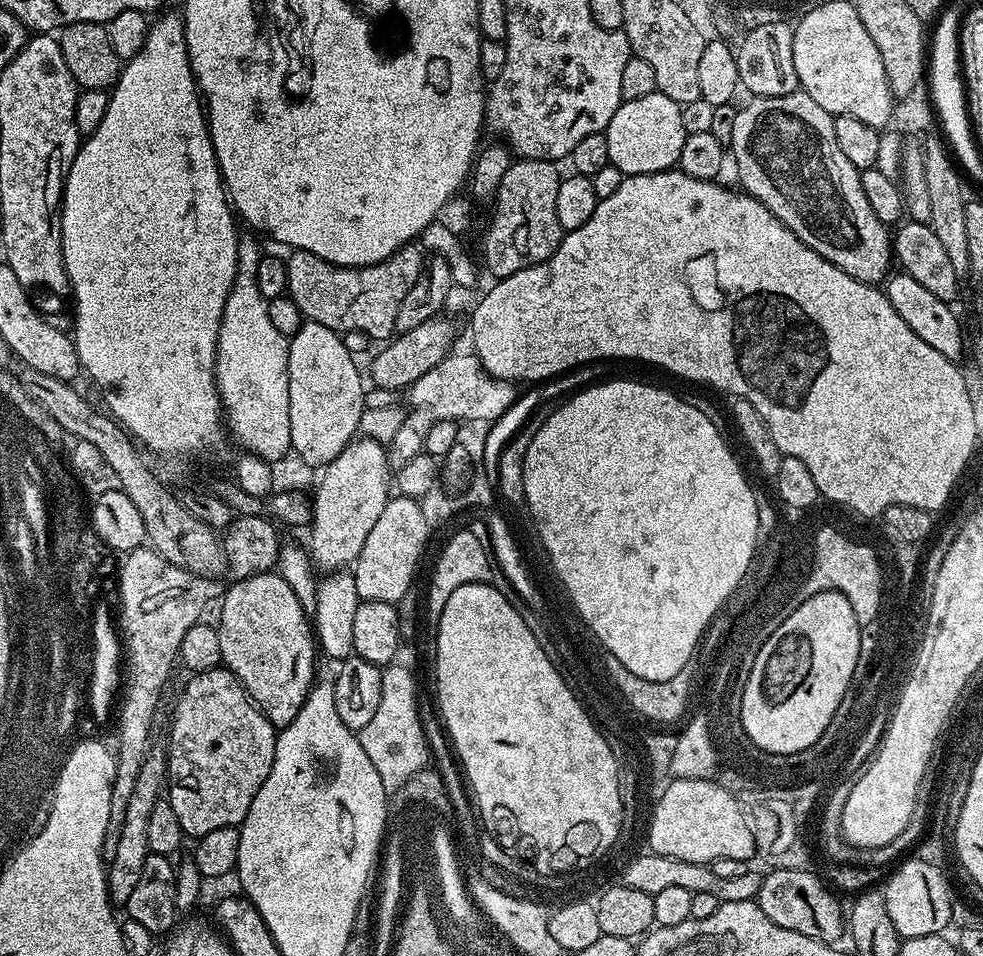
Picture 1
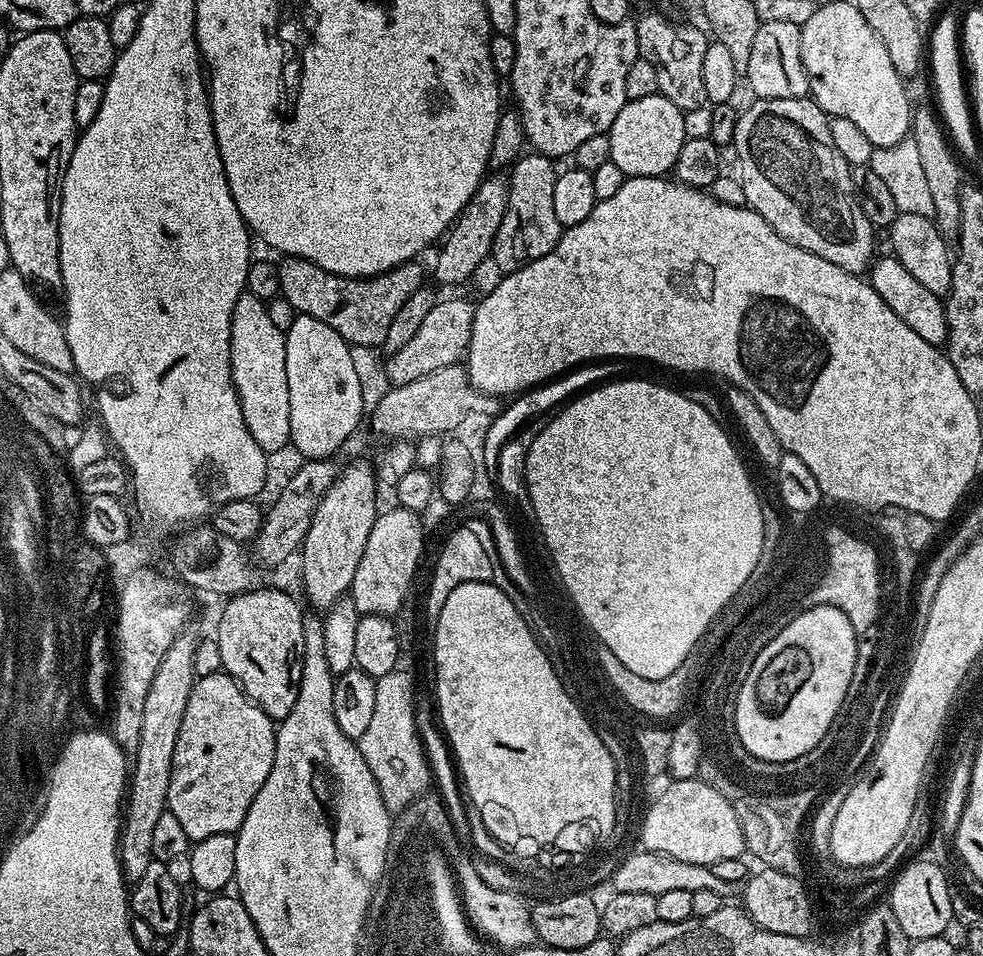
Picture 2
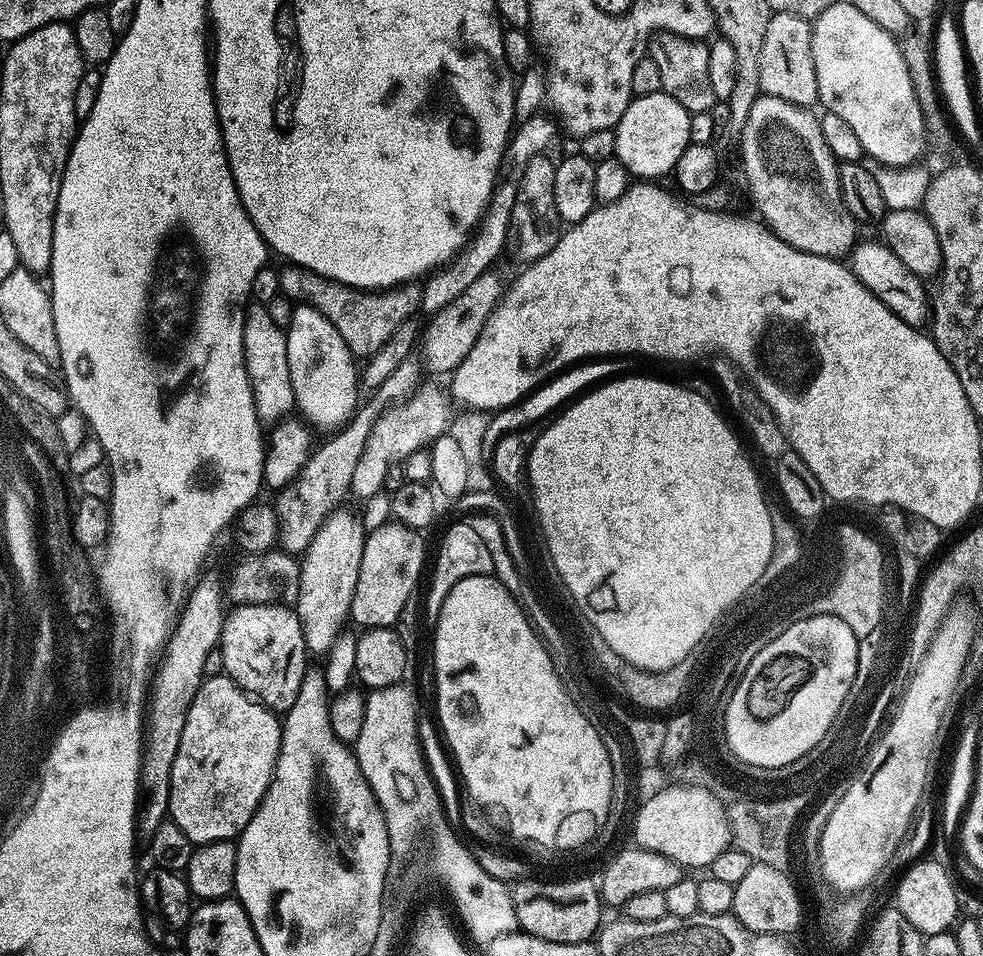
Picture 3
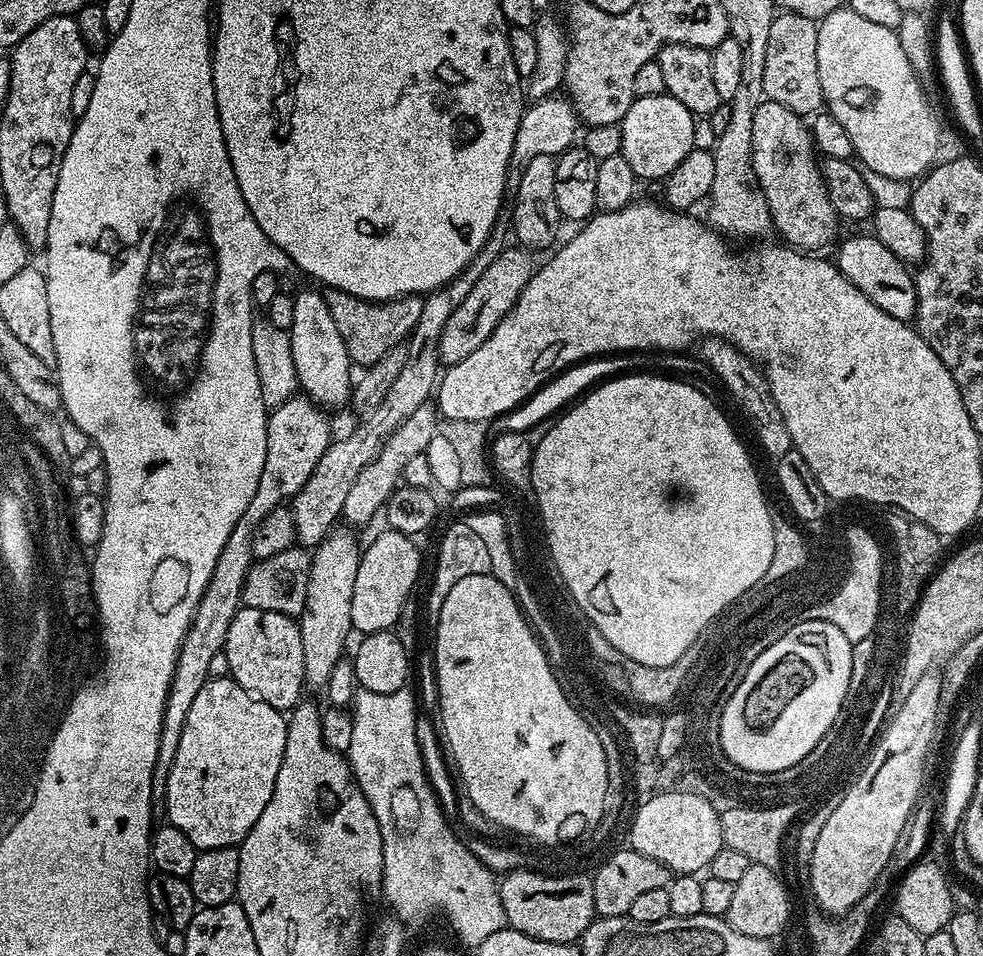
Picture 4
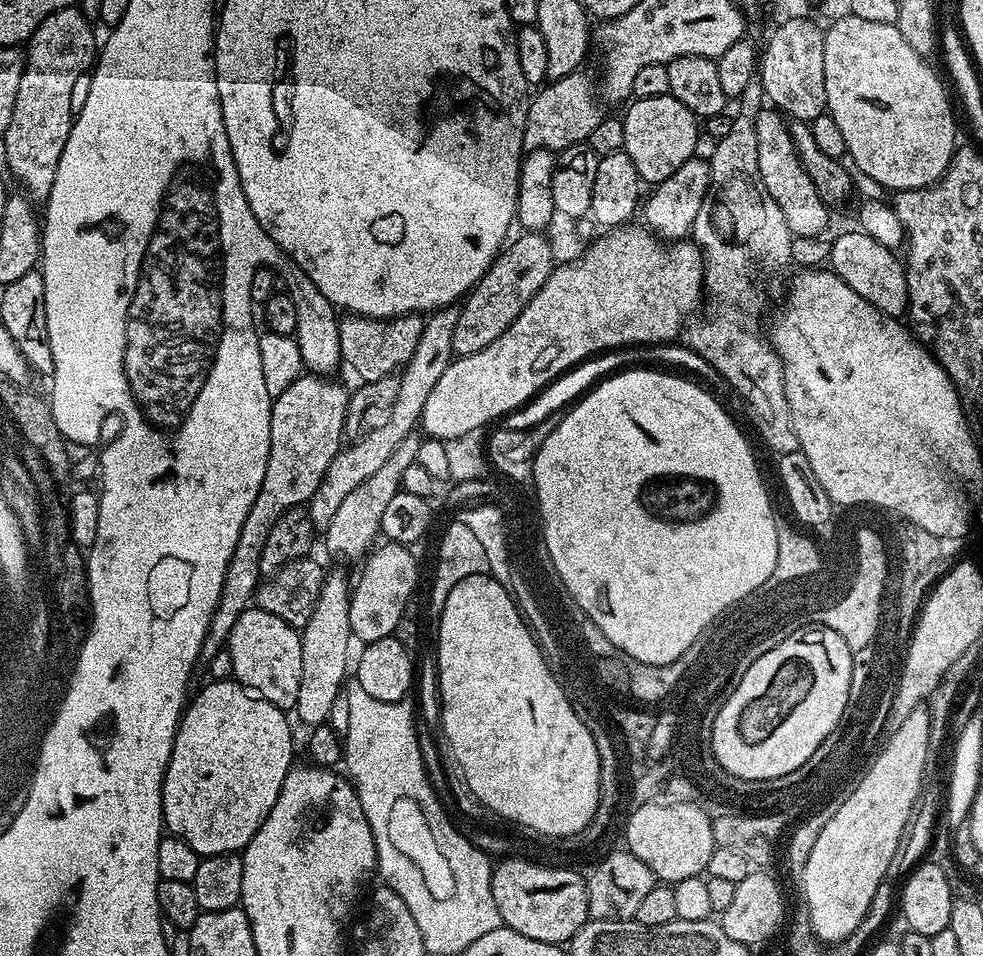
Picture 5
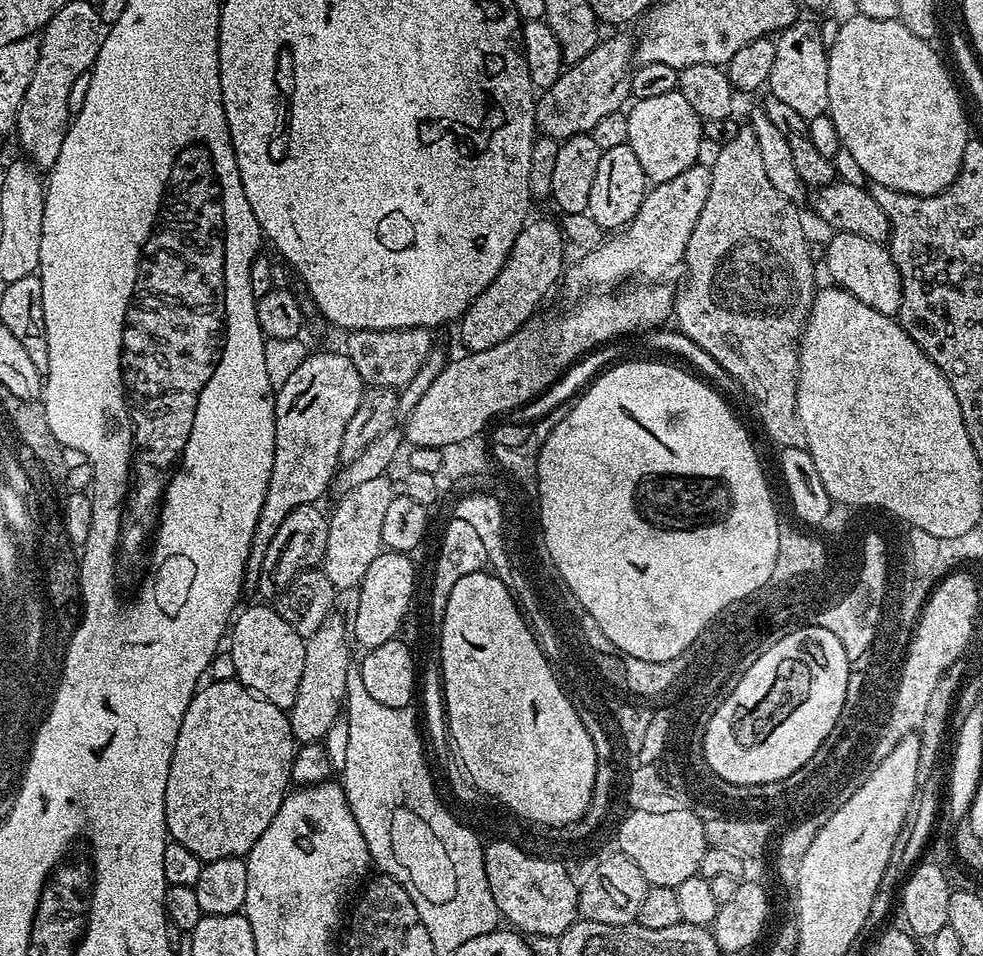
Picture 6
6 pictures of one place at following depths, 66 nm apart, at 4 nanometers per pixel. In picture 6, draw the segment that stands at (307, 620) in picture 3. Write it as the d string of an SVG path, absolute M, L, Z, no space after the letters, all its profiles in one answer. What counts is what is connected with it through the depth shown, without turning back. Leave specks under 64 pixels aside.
M339 614L329 616L320 629L304 641L306 658L302 666L302 682L298 682L298 694L290 709L292 734L300 744L323 741L324 735L334 726L334 718L342 715L346 704L346 674L354 667L354 656L348 649L350 628Z

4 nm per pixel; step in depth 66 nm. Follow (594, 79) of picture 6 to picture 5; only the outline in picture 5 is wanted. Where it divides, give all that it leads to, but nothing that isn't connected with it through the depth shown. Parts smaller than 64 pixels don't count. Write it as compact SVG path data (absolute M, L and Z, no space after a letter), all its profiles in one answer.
M577 70L569 76L545 83L537 92L540 93L531 97L526 114L525 149L533 152L545 148L559 154L570 146L585 143L590 130L598 126L602 111L600 112L601 101L598 99L597 85L596 88L592 85L591 78L584 70Z

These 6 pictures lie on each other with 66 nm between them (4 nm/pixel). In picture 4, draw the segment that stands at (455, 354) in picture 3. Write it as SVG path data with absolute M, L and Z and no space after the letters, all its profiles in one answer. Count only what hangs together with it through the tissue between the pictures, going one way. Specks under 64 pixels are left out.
M523 246L515 247L505 247L500 255L494 258L494 262L490 262L490 266L482 274L482 278L478 278L478 282L474 282L474 290L470 290L470 294L466 294L462 306L458 306L458 310L454 310L454 314L450 314L440 335L441 365L451 366L462 362L462 358L474 354L474 350L478 350L478 346L482 346L482 342L486 342L486 338L490 338L497 322L512 307L512 303L520 297L524 284L532 277L534 263L532 264L531 258L528 257L531 256L529 249Z

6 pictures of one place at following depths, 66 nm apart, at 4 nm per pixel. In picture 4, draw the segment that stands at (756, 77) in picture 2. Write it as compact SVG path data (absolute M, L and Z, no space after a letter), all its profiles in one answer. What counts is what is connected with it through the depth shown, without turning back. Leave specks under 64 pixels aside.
M781 11L772 20L766 66L762 74L764 96L786 106L801 118L812 118L825 107L818 78L818 24L802 14Z

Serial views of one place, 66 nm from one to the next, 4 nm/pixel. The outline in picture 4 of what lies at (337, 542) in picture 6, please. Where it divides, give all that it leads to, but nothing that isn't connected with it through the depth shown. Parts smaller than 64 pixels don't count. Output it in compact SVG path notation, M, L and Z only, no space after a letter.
M423 406L414 410L414 414L407 416L402 423L395 425L388 433L380 446L378 455L364 467L362 474L358 474L358 482L354 482L353 488L350 489L350 495L346 497L346 506L342 513L343 523L365 526L370 522L370 518L374 517L376 510L387 505L388 499L398 487L398 481L404 475L407 460L414 458L414 454L426 452L432 436L438 432L436 427L438 412L435 407L430 407L432 406Z

